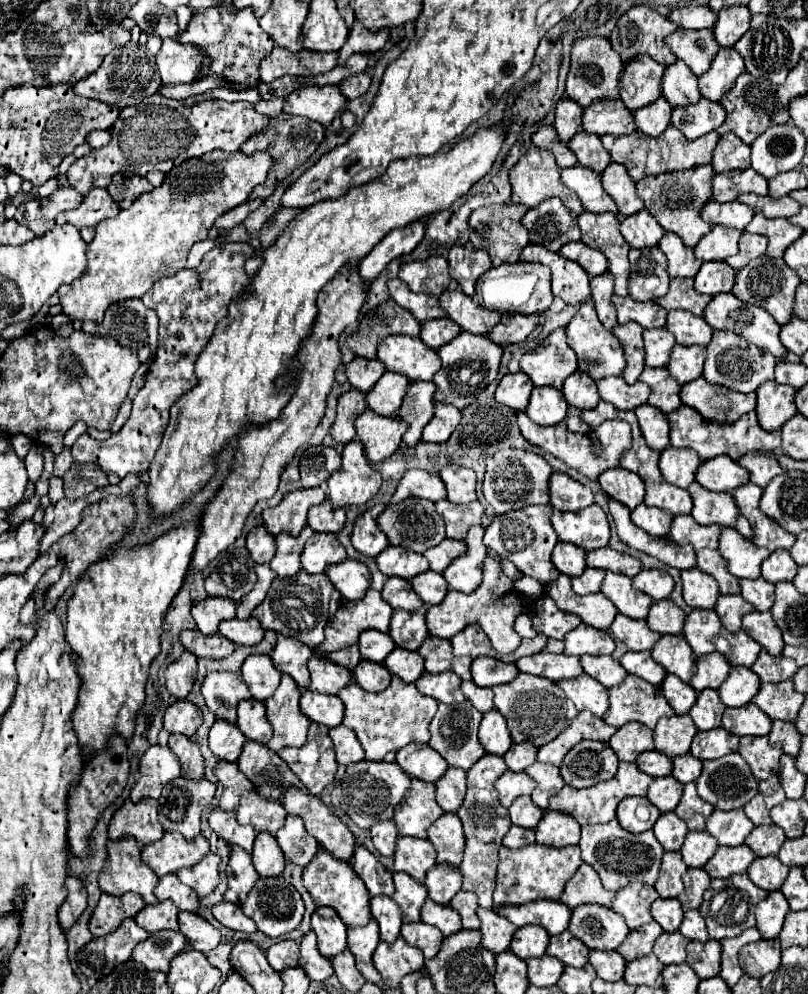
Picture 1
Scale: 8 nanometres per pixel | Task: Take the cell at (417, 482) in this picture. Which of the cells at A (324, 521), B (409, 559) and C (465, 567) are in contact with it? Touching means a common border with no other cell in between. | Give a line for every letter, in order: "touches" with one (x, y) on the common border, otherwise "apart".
A: apart
B: apart
C: apart

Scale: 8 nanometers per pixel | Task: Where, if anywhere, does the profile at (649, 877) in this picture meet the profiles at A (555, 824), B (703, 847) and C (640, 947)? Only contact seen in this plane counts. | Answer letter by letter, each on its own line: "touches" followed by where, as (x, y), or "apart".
A: touches (580, 835)
B: apart
C: apart

